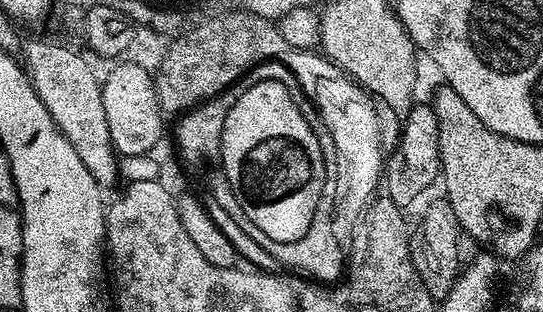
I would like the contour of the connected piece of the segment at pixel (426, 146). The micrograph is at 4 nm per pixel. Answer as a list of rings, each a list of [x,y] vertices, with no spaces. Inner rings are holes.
[[[416,103],[402,117],[402,131],[395,145],[395,153],[385,160],[385,194],[401,210],[411,204],[431,183],[441,176],[439,166],[439,139],[437,138],[437,114],[433,114],[430,103]]]

